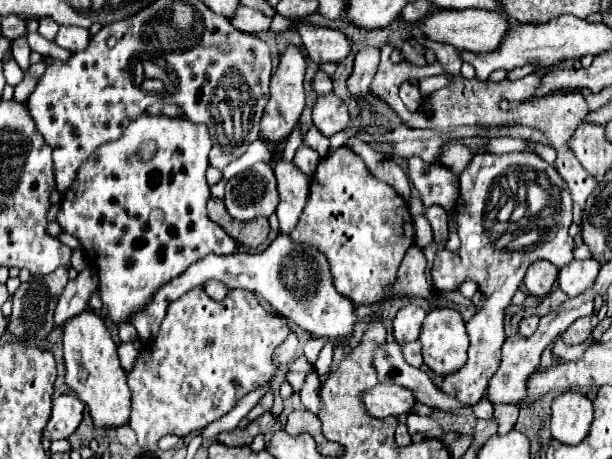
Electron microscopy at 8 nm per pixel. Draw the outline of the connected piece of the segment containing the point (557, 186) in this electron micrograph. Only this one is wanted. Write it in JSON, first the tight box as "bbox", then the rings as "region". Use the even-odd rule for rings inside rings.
{"bbox":[430,153,574,405],"region":[[[474,153],[460,173],[460,197],[454,211],[460,225],[460,249],[456,253],[448,249],[438,251],[430,271],[432,287],[442,293],[458,291],[460,283],[472,279],[484,295],[484,305],[468,323],[468,363],[460,371],[444,377],[442,391],[456,395],[464,405],[476,405],[486,393],[488,381],[500,363],[500,347],[506,339],[502,327],[504,313],[518,291],[526,269],[540,259],[548,259],[558,269],[574,261],[574,239],[568,235],[572,223],[572,199],[558,171],[536,153]],[[520,203],[526,203],[526,215],[510,223],[512,213]]]}

